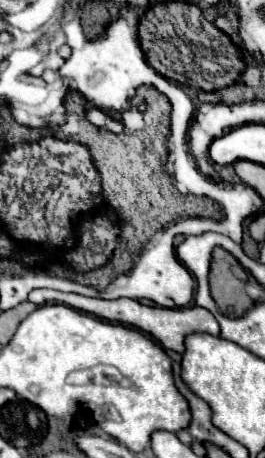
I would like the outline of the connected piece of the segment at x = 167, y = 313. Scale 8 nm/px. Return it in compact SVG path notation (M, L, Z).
M34 289L28 295L28 301L36 303L36 305L44 305L44 303L64 303L70 305L78 311L96 315L100 319L106 321L116 321L122 325L132 325L148 335L152 335L154 339L158 339L166 349L172 349L176 353L184 353L184 337L190 333L210 333L210 335L218 335L220 333L220 325L216 323L214 315L208 309L202 307L184 307L184 309L164 309L164 307L148 307L142 305L134 299L114 299L114 301L106 301L106 299L92 299L92 297L84 297L84 295L76 295L76 293L64 293L64 291L54 291L54 289Z

